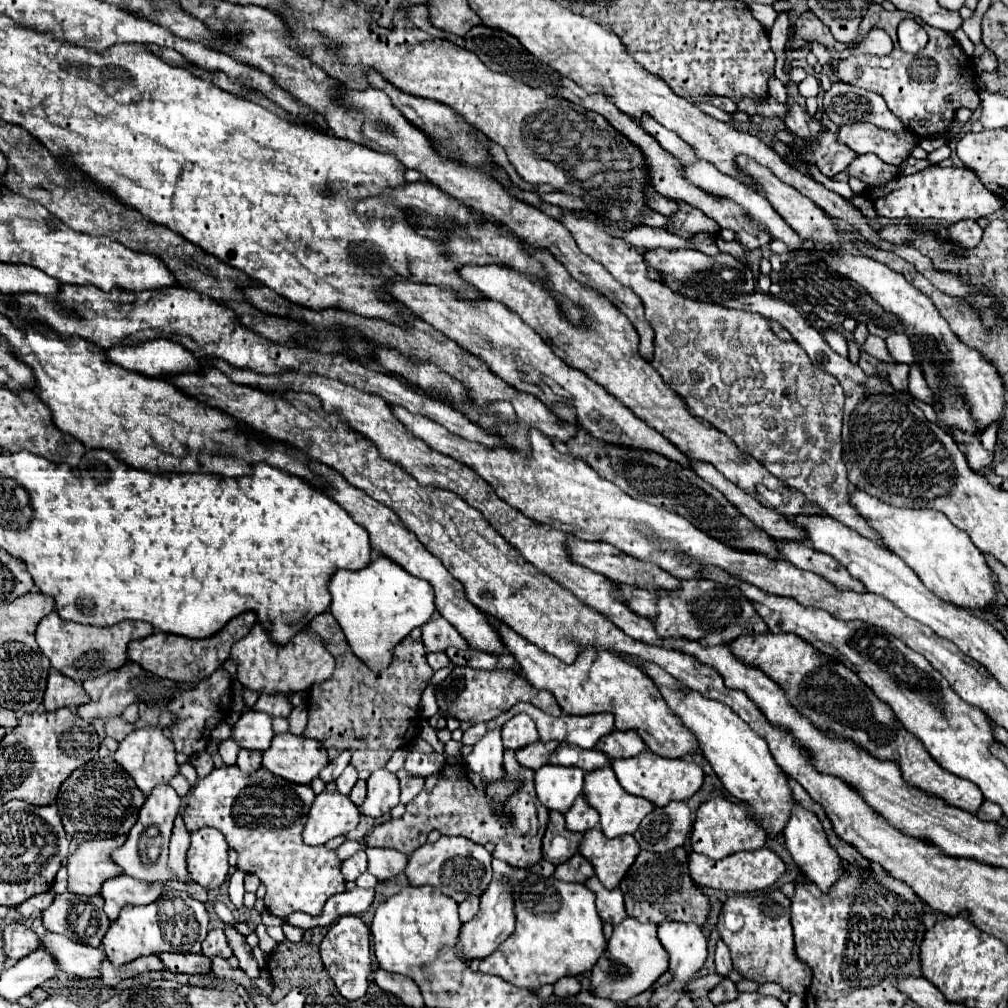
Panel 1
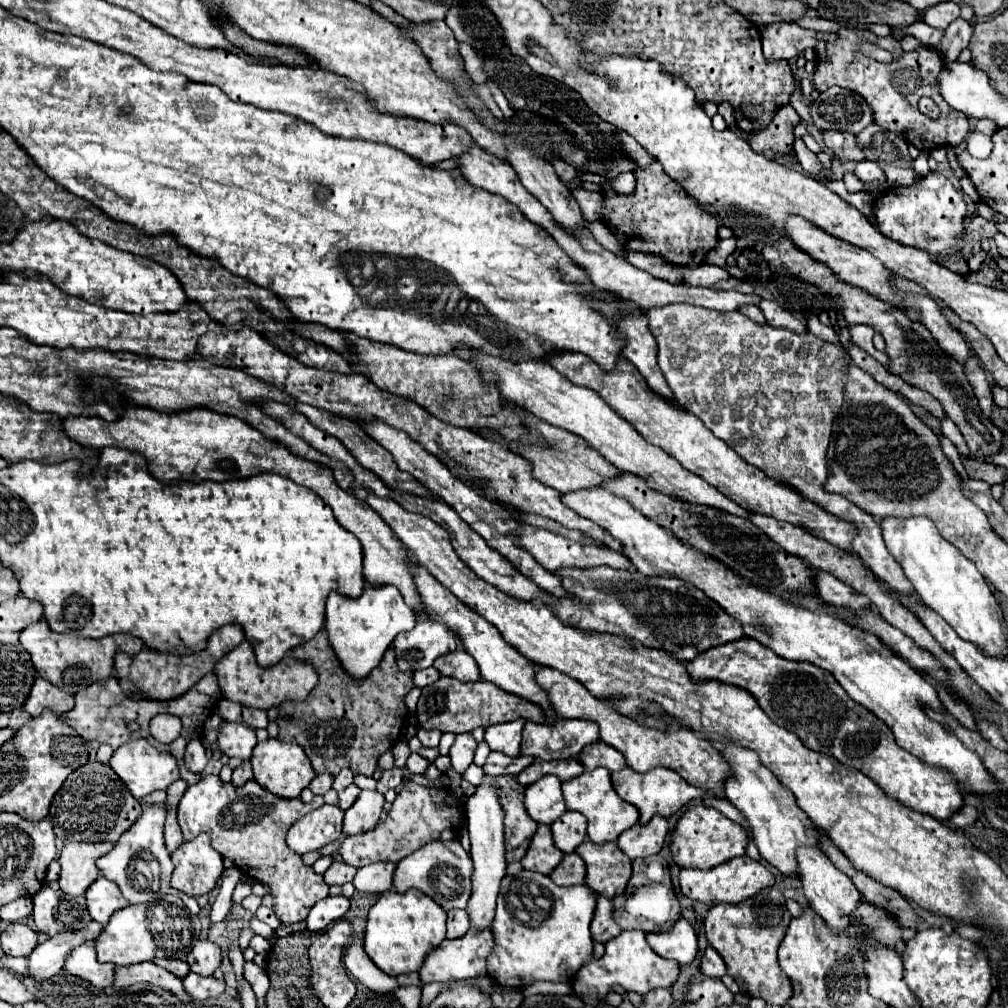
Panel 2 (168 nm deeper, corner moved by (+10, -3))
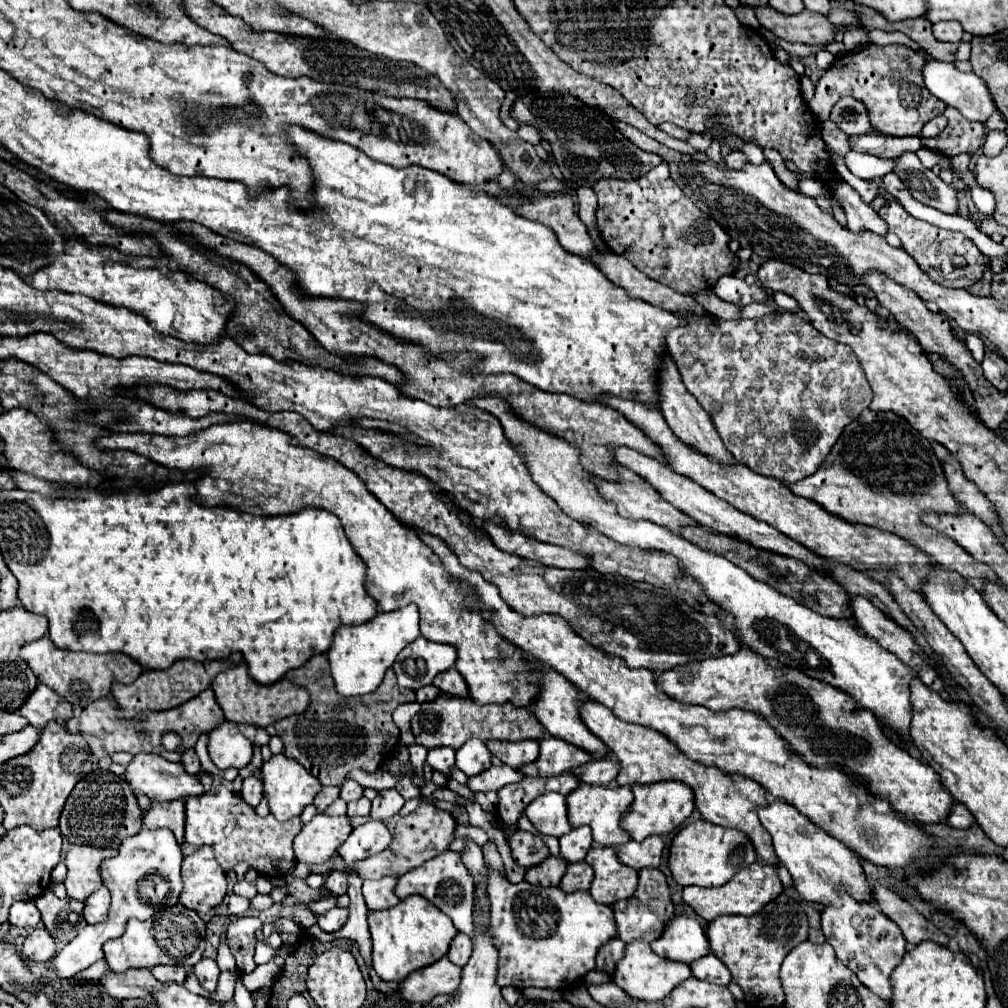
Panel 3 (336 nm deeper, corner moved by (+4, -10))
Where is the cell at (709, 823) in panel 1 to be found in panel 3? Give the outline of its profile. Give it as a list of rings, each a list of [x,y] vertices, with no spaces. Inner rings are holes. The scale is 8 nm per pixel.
[[[698,819],[686,825],[672,841],[668,867],[674,879],[680,885],[700,885],[700,887],[718,887],[730,881],[742,867],[748,867],[756,861],[756,849],[750,843],[748,835],[738,829],[728,829],[722,825],[712,825],[704,819]]]

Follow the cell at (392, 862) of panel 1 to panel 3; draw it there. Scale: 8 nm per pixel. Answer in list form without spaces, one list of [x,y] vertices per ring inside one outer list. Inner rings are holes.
[[[382,877],[382,879],[378,879],[378,881],[364,881],[362,893],[364,893],[366,905],[368,905],[372,911],[394,907],[394,905],[400,901],[398,895],[394,893],[396,881],[398,881],[396,877]]]

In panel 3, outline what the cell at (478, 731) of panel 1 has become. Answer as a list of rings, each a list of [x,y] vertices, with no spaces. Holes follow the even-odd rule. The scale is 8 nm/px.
[[[470,739],[456,751],[456,767],[468,777],[486,771],[486,767],[490,767],[490,759],[492,755],[486,743],[480,739]]]

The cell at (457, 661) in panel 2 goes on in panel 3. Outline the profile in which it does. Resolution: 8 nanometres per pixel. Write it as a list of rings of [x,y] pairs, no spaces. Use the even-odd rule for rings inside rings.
[[[452,667],[452,671],[444,671],[442,675],[434,677],[434,685],[446,693],[446,695],[458,695],[458,697],[470,697],[470,691],[466,687],[466,681],[462,679],[462,675],[456,671],[456,667]]]

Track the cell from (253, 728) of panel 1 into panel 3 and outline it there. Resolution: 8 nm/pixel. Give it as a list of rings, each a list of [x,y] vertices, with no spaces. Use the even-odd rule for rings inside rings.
[[[224,721],[210,731],[208,753],[220,771],[228,767],[242,769],[252,761],[252,743],[232,723]]]

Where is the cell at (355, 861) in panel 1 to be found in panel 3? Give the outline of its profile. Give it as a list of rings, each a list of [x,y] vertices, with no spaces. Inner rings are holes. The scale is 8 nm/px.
[[[332,871],[328,877],[326,877],[326,883],[324,887],[334,893],[334,895],[344,895],[346,893],[346,887],[348,887],[348,875],[344,871]]]

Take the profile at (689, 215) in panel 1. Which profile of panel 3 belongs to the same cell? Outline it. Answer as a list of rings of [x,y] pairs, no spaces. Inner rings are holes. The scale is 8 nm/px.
[[[666,161],[642,179],[602,179],[594,183],[594,191],[598,195],[596,221],[602,239],[610,251],[626,257],[650,279],[692,295],[700,289],[712,289],[718,277],[734,273],[728,249],[730,237],[682,193],[672,181]]]

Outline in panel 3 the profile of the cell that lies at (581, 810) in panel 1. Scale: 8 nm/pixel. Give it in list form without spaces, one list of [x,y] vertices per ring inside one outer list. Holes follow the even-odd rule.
[[[586,825],[576,827],[570,833],[566,833],[566,835],[560,837],[560,855],[568,863],[582,861],[586,857],[586,853],[588,853],[590,847],[592,847],[592,831]]]

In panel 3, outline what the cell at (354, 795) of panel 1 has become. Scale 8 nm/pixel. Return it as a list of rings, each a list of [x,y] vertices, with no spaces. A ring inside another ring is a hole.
[[[366,797],[348,803],[348,815],[370,815],[370,801]]]

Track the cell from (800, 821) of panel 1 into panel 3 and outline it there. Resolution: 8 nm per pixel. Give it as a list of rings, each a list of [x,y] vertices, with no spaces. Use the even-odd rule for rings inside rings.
[[[840,883],[836,885],[836,891],[840,893],[840,907],[826,905],[822,911],[822,931],[828,943],[834,947],[836,957],[850,967],[858,979],[880,999],[890,1003],[892,999],[892,987],[890,987],[890,973],[900,965],[904,953],[906,953],[906,939],[902,931],[886,917],[882,911],[878,911],[876,903],[860,903],[854,899],[846,887]]]

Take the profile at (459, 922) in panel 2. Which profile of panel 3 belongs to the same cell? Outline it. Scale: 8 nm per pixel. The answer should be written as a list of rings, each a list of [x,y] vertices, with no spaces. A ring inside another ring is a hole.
[[[458,931],[456,937],[454,937],[452,943],[450,943],[448,959],[450,959],[452,963],[456,963],[456,965],[462,967],[462,965],[466,965],[466,961],[470,959],[470,951],[472,951],[472,941],[470,941],[470,937],[468,937],[466,933]]]

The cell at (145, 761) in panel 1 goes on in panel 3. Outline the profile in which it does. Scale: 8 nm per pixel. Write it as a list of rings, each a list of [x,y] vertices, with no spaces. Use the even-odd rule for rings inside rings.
[[[152,753],[134,755],[126,765],[124,779],[132,791],[140,791],[152,801],[174,801],[204,793],[198,777],[188,775],[182,763],[170,763]]]

